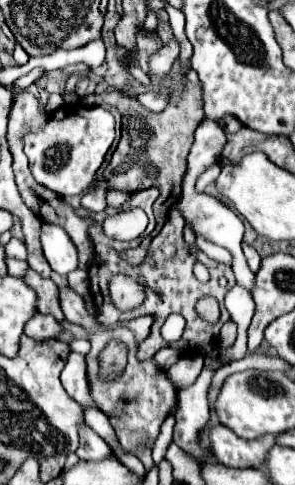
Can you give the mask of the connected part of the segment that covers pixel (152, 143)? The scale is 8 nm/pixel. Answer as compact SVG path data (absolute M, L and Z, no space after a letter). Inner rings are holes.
M193 69L187 71L185 75L187 83L185 83L185 91L183 95L171 95L171 101L169 101L169 107L161 113L151 113L147 111L135 95L127 93L127 91L113 91L113 93L105 93L105 95L91 94L83 99L85 105L101 105L102 103L109 103L109 105L115 105L119 109L119 113L123 115L123 133L121 133L121 141L109 161L109 165L105 167L103 171L103 185L111 191L127 191L127 193L135 193L139 189L149 189L149 187L157 187L161 191L159 199L155 201L155 219L156 227L152 233L147 237L144 237L141 241L140 246L137 248L137 264L131 264L133 266L139 265L143 262L147 255L147 249L152 239L159 234L161 229L167 220L167 213L169 209L181 199L181 181L183 181L183 175L185 175L185 169L187 169L187 155L189 155L189 147L193 143L193 131L195 127L201 123L201 119L205 117L203 115L203 91L199 87L199 79L195 75Z

